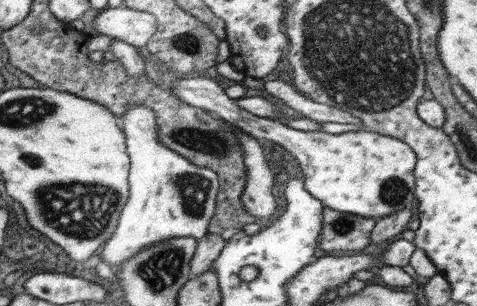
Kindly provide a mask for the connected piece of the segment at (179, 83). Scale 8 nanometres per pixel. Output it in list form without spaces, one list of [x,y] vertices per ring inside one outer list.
[[[196,75],[169,77],[170,88],[183,102],[211,111],[255,138],[264,138],[266,143],[276,143],[286,149],[297,160],[305,189],[318,198],[325,208],[376,220],[411,204],[415,188],[413,169],[416,156],[399,139],[363,128],[341,134],[296,130],[282,124],[282,121],[243,110],[235,99],[225,94],[225,88],[214,78]]]

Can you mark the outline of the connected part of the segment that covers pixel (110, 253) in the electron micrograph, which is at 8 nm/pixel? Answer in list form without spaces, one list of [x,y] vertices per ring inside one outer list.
[[[130,104],[130,108],[123,117],[121,125],[126,132],[126,143],[131,158],[131,198],[127,201],[119,226],[110,241],[101,249],[98,258],[105,261],[110,268],[120,270],[127,261],[131,261],[139,251],[147,249],[147,246],[155,245],[169,239],[192,237],[197,240],[207,237],[211,226],[211,219],[215,216],[220,191],[219,175],[210,168],[197,166],[189,158],[167,148],[159,138],[156,114],[151,108],[142,104]]]

